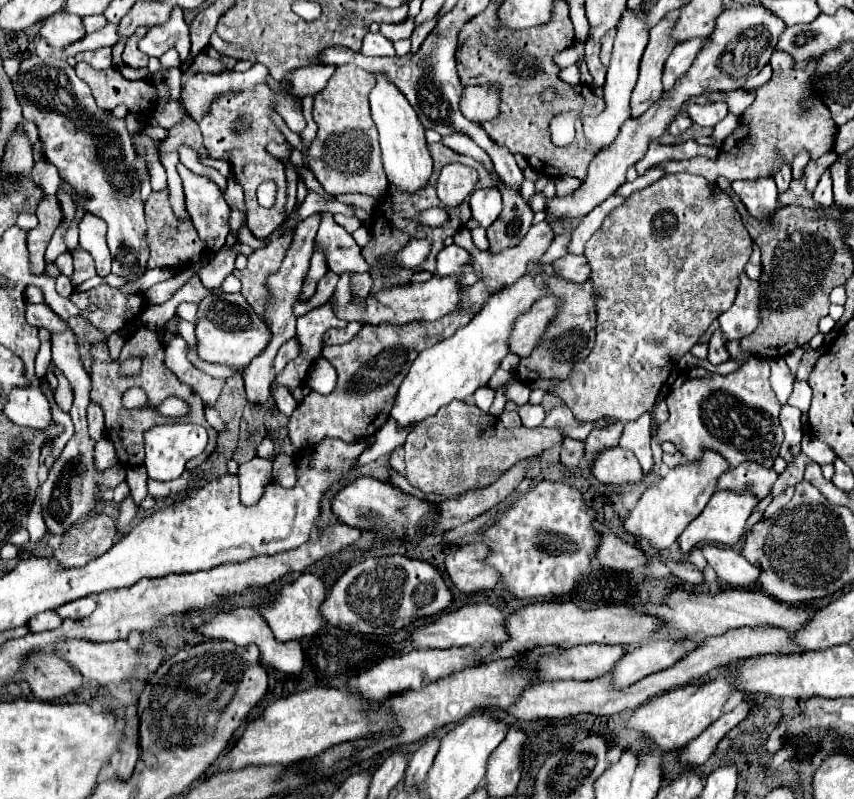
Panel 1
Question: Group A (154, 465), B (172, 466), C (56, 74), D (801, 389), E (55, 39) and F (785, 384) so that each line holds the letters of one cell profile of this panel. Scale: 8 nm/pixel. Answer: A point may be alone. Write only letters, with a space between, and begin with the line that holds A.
A B
C
D
E
F

